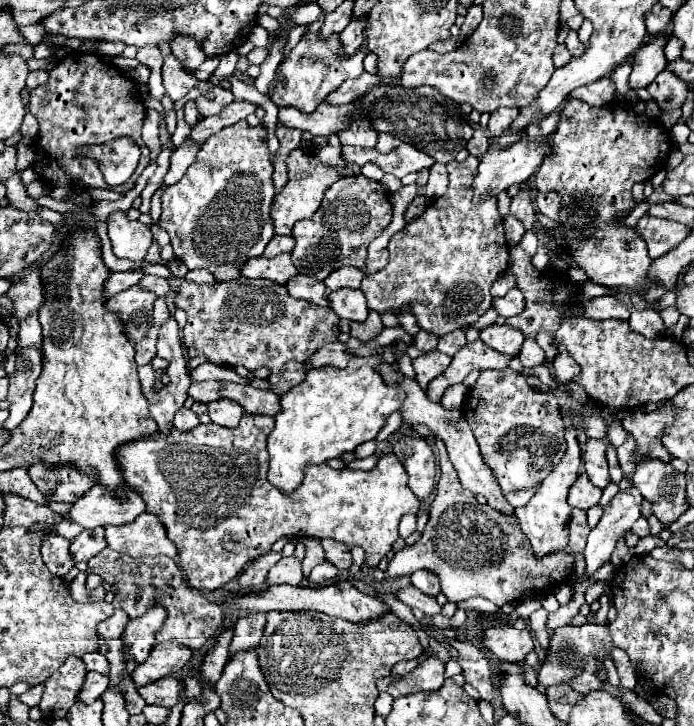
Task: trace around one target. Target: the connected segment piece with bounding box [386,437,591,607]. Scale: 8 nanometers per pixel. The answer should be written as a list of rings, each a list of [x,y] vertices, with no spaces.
[[[436,437],[436,447],[440,453],[440,479],[436,485],[436,497],[430,507],[430,521],[426,523],[422,537],[412,547],[404,547],[402,551],[394,553],[392,561],[388,563],[386,577],[412,575],[418,569],[426,569],[440,577],[440,589],[450,603],[484,597],[496,607],[502,607],[504,603],[520,603],[528,595],[546,597],[554,593],[558,585],[568,581],[574,569],[574,553],[584,549],[591,530],[586,512],[572,509],[566,551],[548,555],[538,561],[518,525],[512,527],[506,515],[494,511],[488,505],[480,505],[476,495],[460,487],[456,469],[452,467],[440,437]]]

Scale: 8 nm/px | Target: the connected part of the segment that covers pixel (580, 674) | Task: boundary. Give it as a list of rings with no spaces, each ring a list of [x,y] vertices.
[[[584,623],[582,627],[564,625],[552,633],[550,653],[546,659],[548,663],[546,661],[542,663],[542,667],[538,671],[538,683],[542,683],[542,685],[568,683],[582,695],[586,695],[594,689],[602,689],[602,683],[596,677],[596,661],[602,659],[604,655],[610,655],[612,647],[614,647],[614,643],[610,639],[610,631],[604,625],[594,625],[594,623]]]

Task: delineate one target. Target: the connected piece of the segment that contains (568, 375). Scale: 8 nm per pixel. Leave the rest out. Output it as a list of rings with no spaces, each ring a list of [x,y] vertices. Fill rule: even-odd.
[[[558,355],[556,357],[556,379],[558,383],[570,383],[574,379],[574,375],[580,373],[580,367],[576,367],[576,361],[572,361],[570,355]]]

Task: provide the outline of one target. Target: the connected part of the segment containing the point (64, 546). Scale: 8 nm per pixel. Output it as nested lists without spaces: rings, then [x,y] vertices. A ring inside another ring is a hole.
[[[48,535],[42,543],[42,559],[48,565],[50,573],[64,577],[74,567],[74,559],[70,553],[70,541],[60,535]]]

